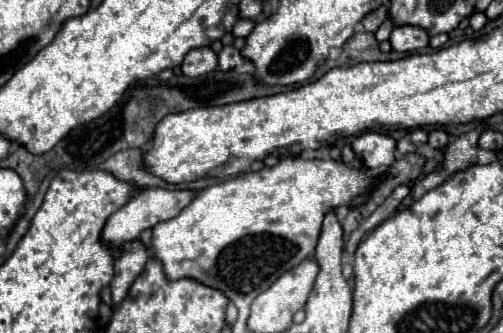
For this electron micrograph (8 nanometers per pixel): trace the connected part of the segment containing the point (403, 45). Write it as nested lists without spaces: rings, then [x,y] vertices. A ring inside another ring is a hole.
[[[395,26],[391,32],[391,46],[397,52],[413,52],[429,46],[429,34],[419,26]]]

